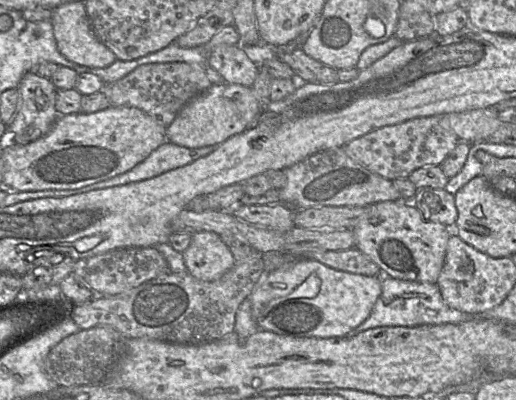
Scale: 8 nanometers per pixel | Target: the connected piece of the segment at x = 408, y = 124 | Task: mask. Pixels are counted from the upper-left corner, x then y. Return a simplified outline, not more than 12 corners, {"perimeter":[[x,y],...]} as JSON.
{"perimeter":[[442,116],[417,117],[345,145],[389,180],[441,165],[459,142]]}

